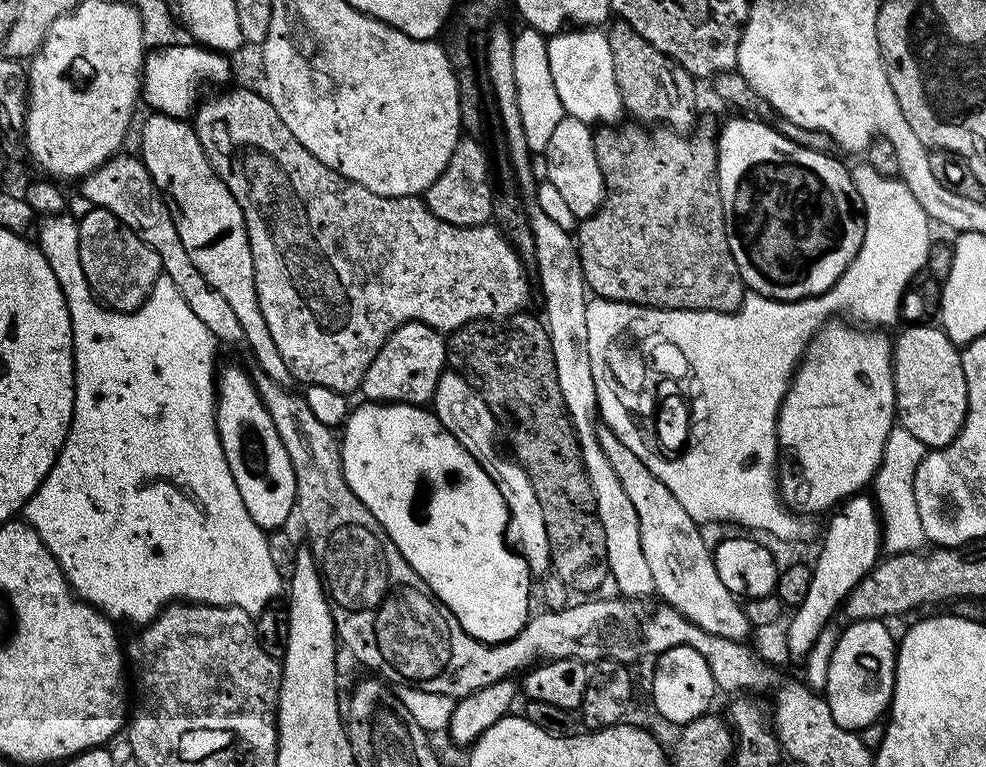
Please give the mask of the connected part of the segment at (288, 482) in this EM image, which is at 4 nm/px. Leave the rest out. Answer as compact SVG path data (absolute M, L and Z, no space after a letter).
M240 368L219 373L216 429L230 474L234 474L238 494L242 494L246 510L250 510L250 518L265 530L283 529L291 516L293 519L296 508L294 466L290 466L290 454L286 454L286 446L282 446L282 438L278 438L278 430L274 430L274 422L256 393L253 377Z

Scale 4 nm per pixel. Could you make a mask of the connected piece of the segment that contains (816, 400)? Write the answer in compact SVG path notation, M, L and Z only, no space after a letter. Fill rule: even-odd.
M829 322L812 337L808 347L790 380L790 387L784 399L778 405L776 414L776 443L781 449L788 451L788 456L797 464L798 467L793 470L792 476L781 475L778 480L778 487L781 497L789 509L797 513L804 512L824 512L835 509L837 505L857 493L863 493L871 485L872 480L876 477L878 466L882 462L882 450L886 446L886 438L890 430L897 423L896 418L896 395L894 394L894 374L892 373L892 345L891 339L887 340L880 330L865 330L860 326L848 324L836 324Z

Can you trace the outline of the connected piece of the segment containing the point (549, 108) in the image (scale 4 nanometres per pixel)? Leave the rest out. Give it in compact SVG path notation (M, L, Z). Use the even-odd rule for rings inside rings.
M527 26L514 36L514 82L518 82L518 110L522 110L522 131L526 134L526 146L533 154L543 154L558 122L566 115L562 98L554 90L554 78L550 76L548 40L545 33Z

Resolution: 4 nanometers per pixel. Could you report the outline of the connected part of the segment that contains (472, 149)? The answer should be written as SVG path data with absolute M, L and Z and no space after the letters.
M476 138L460 139L454 146L454 154L450 154L450 162L446 162L446 170L442 170L442 174L438 174L436 181L422 194L425 206L434 218L442 218L442 222L450 222L459 228L482 226L493 219L494 172L480 143Z

